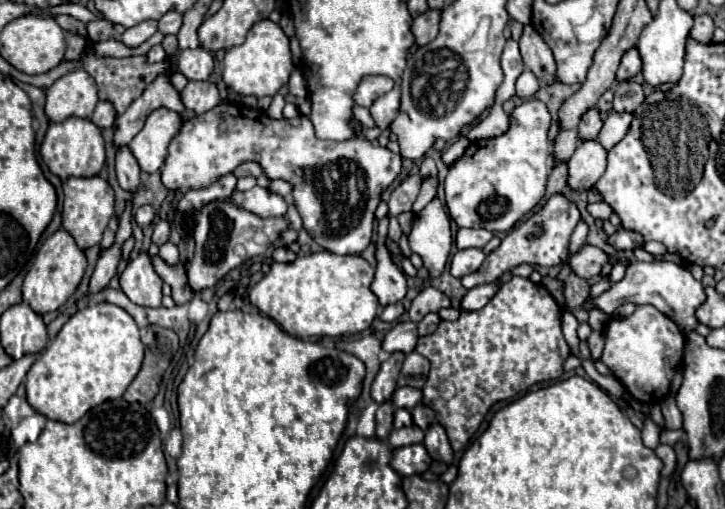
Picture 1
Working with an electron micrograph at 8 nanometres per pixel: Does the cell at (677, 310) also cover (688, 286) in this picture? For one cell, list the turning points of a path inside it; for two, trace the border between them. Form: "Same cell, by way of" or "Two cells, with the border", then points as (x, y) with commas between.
Same cell, by way of (678, 298)

